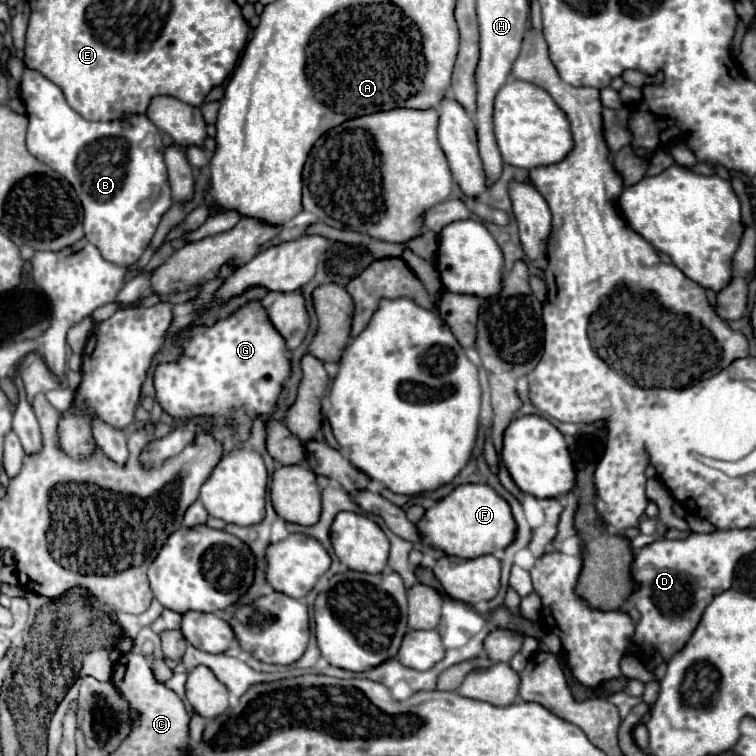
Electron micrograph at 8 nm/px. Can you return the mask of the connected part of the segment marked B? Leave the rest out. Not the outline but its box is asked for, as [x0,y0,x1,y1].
[21,66,173,264]

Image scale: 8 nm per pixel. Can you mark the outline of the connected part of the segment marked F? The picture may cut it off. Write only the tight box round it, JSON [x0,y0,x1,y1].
[415,484,515,558]

